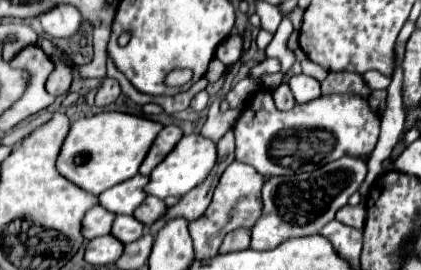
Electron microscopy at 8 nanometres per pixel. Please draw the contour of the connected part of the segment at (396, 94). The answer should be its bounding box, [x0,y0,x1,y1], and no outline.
[359,63,405,200]

